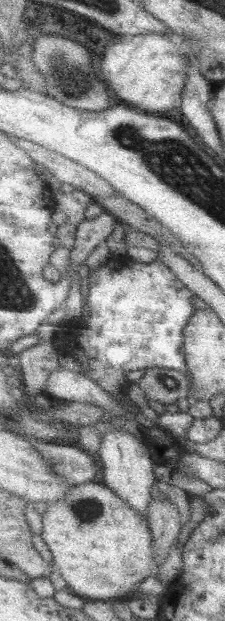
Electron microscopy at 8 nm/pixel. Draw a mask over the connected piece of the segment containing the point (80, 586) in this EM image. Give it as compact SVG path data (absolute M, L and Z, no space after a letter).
M105 483L77 484L64 498L49 503L43 514L43 523L42 536L55 555L55 565L67 579L71 591L85 600L114 602L114 597L125 597L131 591L139 595L141 582L150 576L157 578L163 565L155 556L155 538L149 519L140 515L128 501L119 497Z

